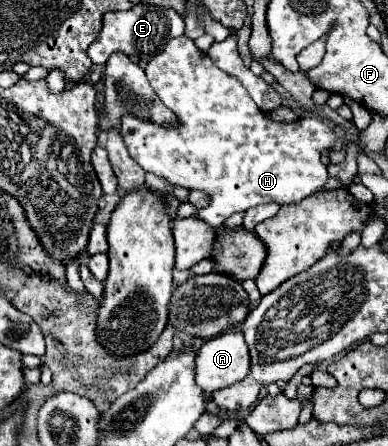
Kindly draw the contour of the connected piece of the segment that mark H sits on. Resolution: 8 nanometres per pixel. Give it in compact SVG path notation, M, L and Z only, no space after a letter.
M178 36L168 40L166 48L154 56L148 66L148 80L160 100L176 114L178 128L172 126L158 126L152 120L140 120L136 116L122 116L120 120L120 134L126 142L130 156L146 170L154 172L160 178L184 188L198 188L210 196L210 206L198 210L198 218L206 220L212 228L224 224L236 212L246 212L258 204L276 202L284 204L298 204L312 192L316 192L328 178L326 164L322 162L322 148L336 146L338 138L328 122L316 116L304 116L294 122L282 124L270 120L250 98L246 88L240 84L238 78L220 70L208 54L202 54L194 40L188 36Z

